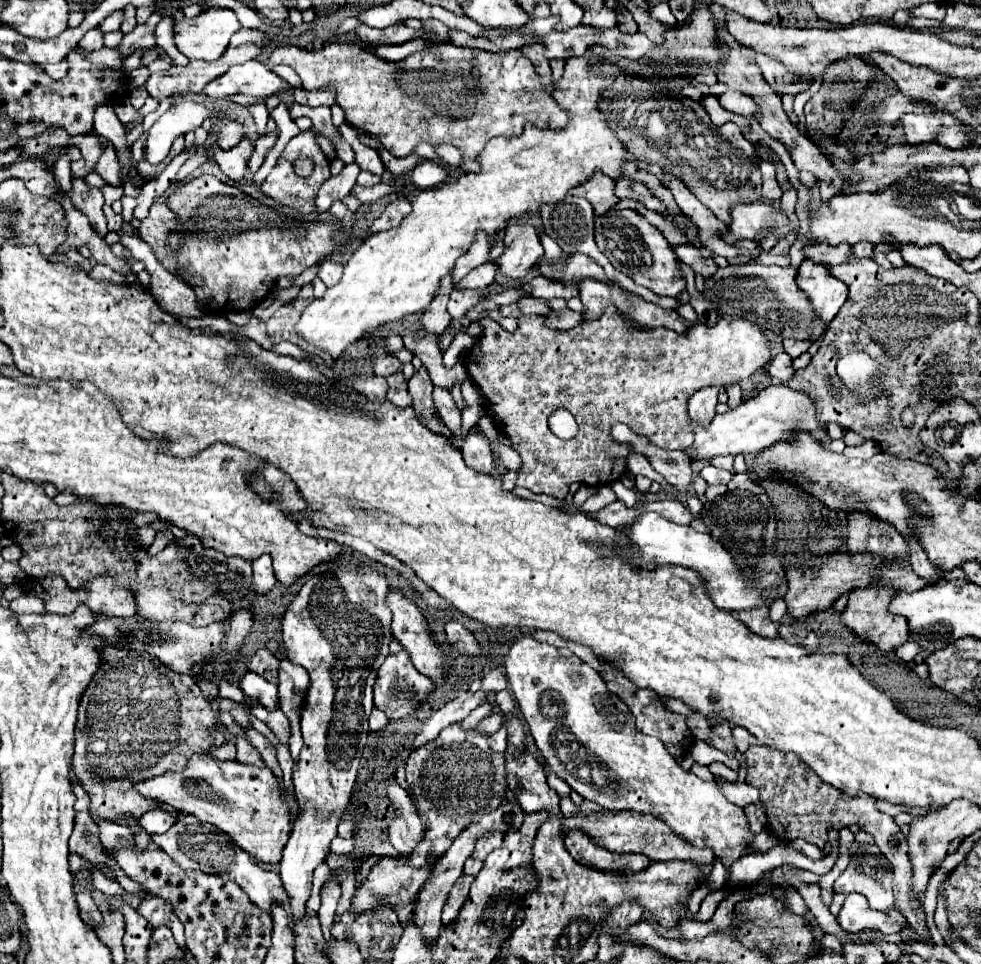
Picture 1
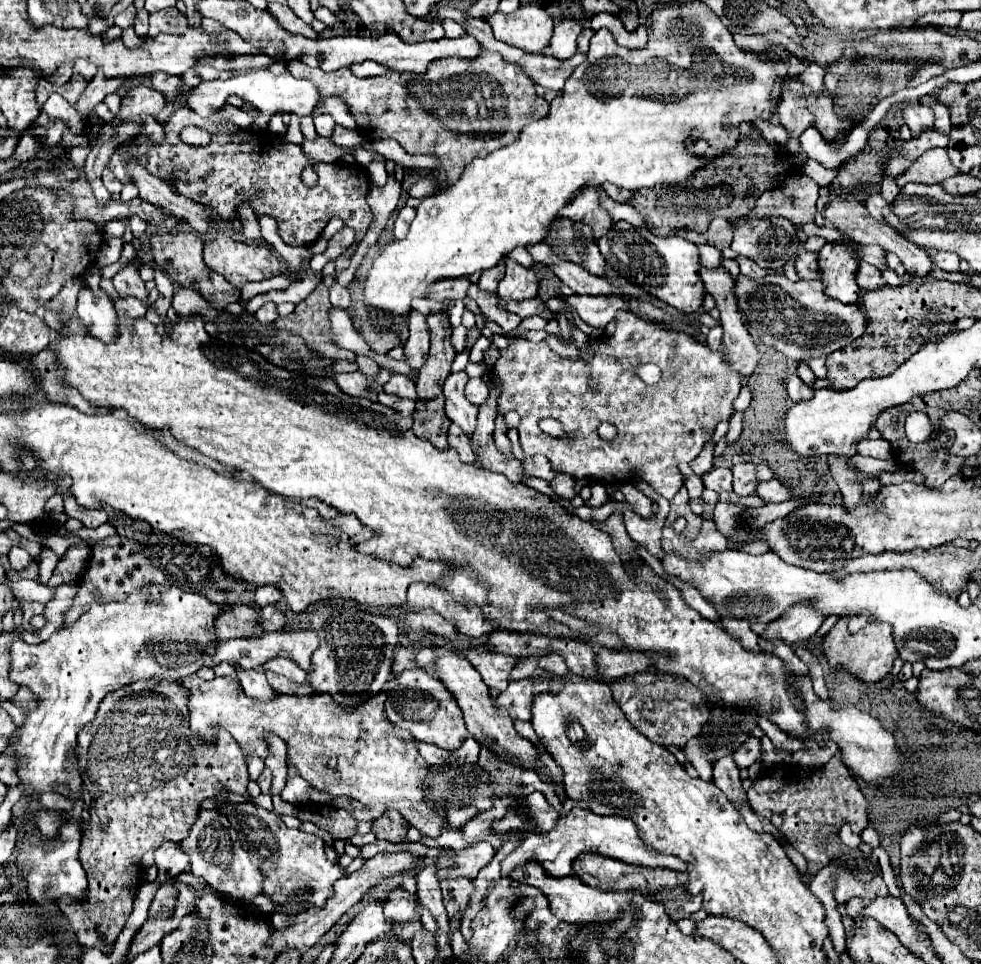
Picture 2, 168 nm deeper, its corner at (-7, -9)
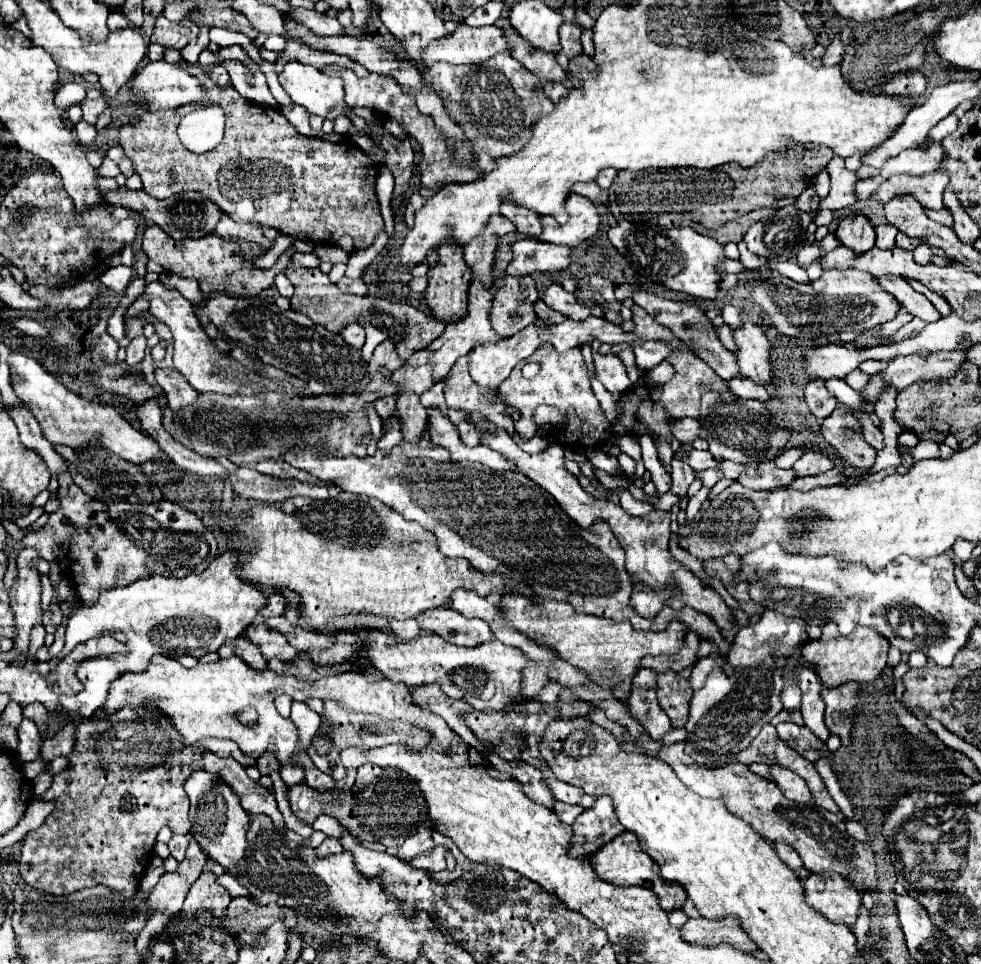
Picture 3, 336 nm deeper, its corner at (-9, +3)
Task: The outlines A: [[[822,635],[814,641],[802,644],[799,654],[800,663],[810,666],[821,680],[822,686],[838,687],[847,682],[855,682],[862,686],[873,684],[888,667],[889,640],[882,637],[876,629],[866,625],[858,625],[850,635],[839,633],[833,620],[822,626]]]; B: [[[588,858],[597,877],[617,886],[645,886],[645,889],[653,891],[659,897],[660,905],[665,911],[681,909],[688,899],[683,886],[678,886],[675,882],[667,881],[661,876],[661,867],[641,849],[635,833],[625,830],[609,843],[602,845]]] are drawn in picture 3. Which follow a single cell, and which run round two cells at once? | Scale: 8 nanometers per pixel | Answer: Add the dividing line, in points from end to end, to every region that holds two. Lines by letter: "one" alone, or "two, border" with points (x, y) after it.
A: one
B: one

